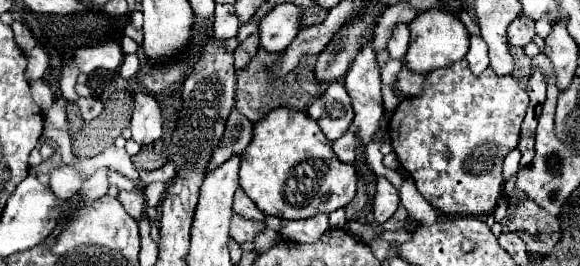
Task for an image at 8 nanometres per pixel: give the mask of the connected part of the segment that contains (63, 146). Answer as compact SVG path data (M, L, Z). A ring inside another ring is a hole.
M44 124L43 135L46 138L52 139L60 148L62 154L62 160L64 163L72 163L76 160L76 156L72 153L71 148L71 136L66 130L56 130L56 128L46 127L48 124Z

